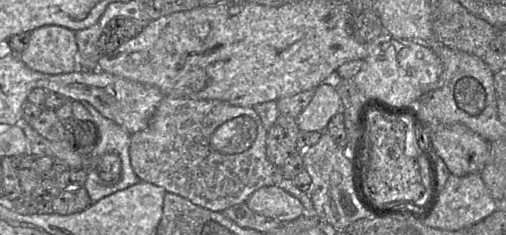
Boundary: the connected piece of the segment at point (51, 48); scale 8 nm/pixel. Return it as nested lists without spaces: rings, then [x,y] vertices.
[[[46,25],[30,33],[28,46],[18,57],[31,70],[43,74],[67,74],[78,70],[75,32]]]

